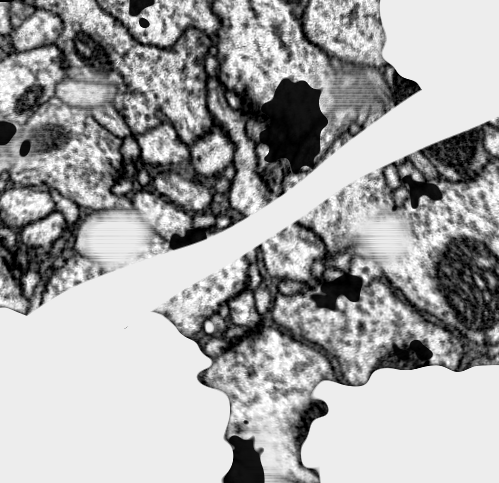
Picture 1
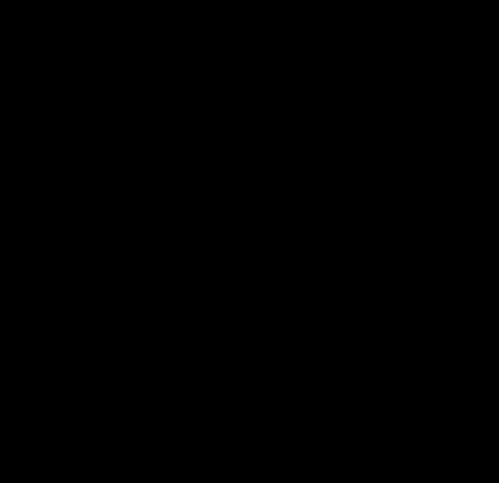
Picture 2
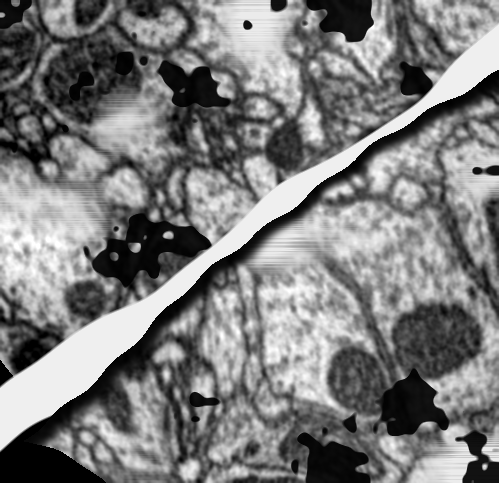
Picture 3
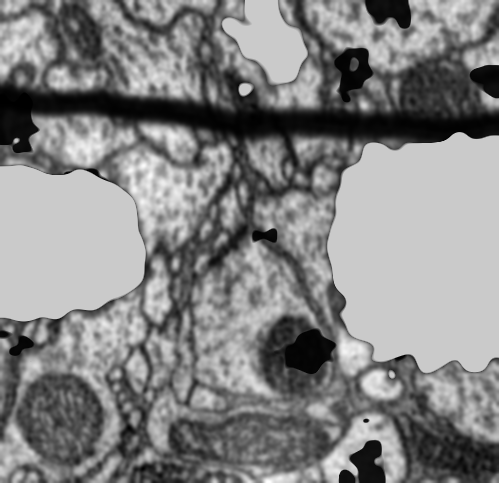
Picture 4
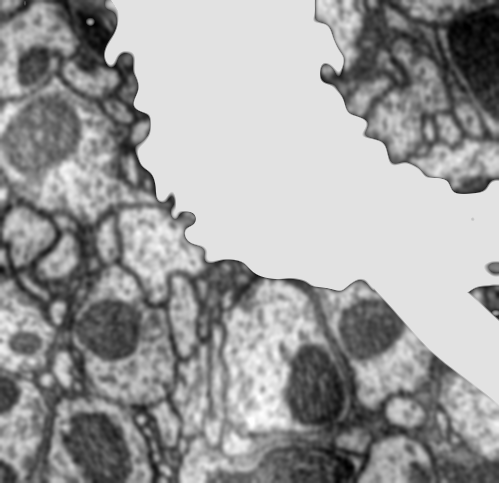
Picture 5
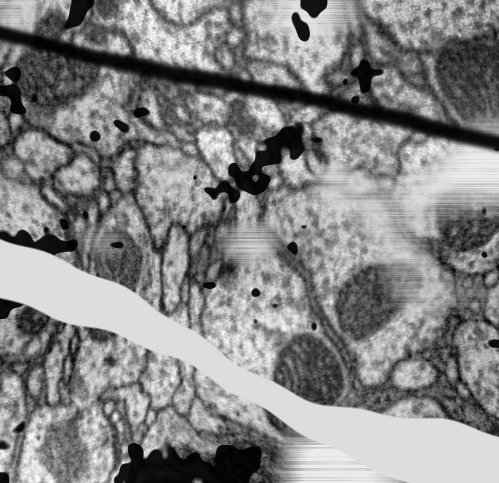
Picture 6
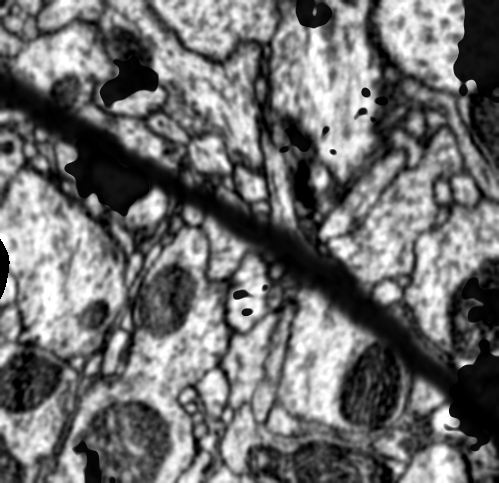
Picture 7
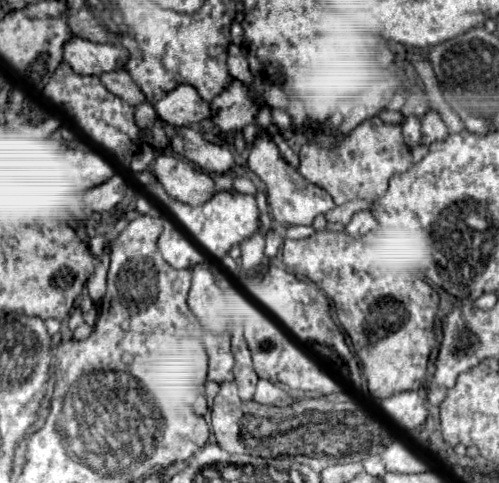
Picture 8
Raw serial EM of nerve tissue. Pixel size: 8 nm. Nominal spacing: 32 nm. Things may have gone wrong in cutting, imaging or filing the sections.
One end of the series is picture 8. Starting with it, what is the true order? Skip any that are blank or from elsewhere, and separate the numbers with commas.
8, 1, 4, 7, 5, 6, 3

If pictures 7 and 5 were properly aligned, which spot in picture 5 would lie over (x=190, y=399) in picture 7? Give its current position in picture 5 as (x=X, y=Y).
(x=147, y=422)

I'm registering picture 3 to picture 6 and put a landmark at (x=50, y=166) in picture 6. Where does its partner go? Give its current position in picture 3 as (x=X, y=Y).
(x=93, y=173)

